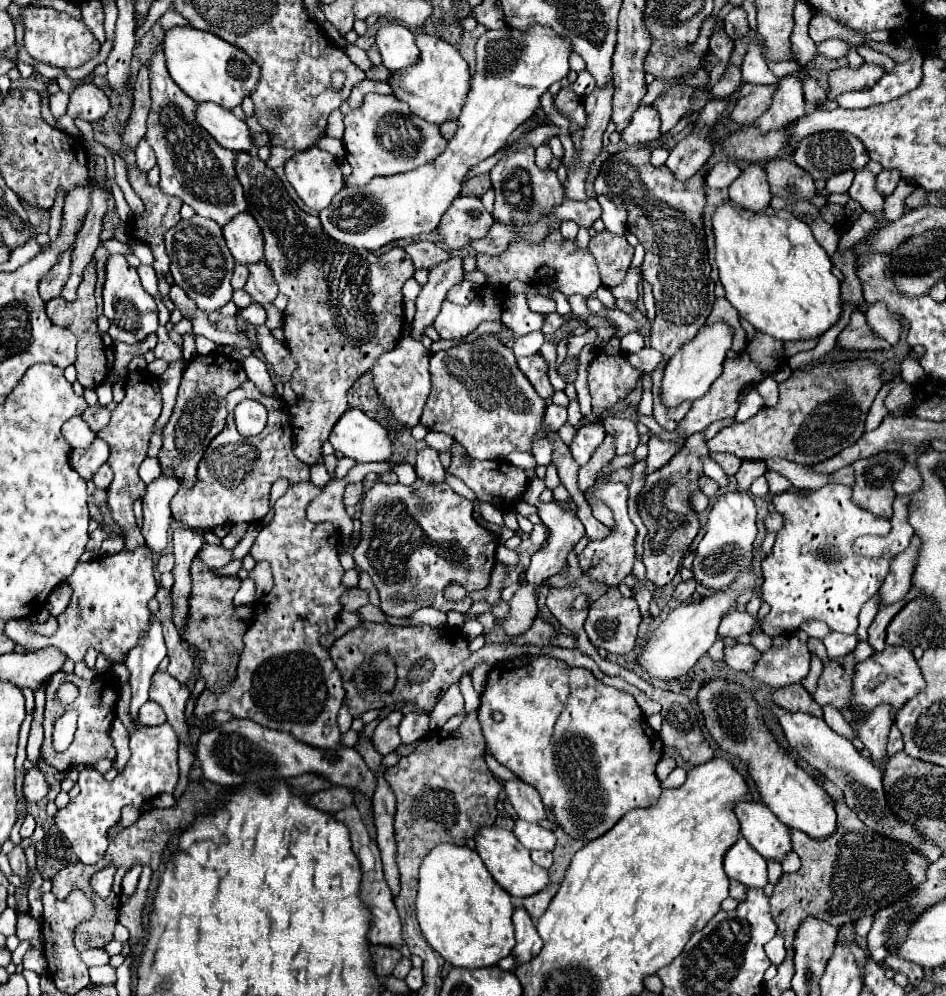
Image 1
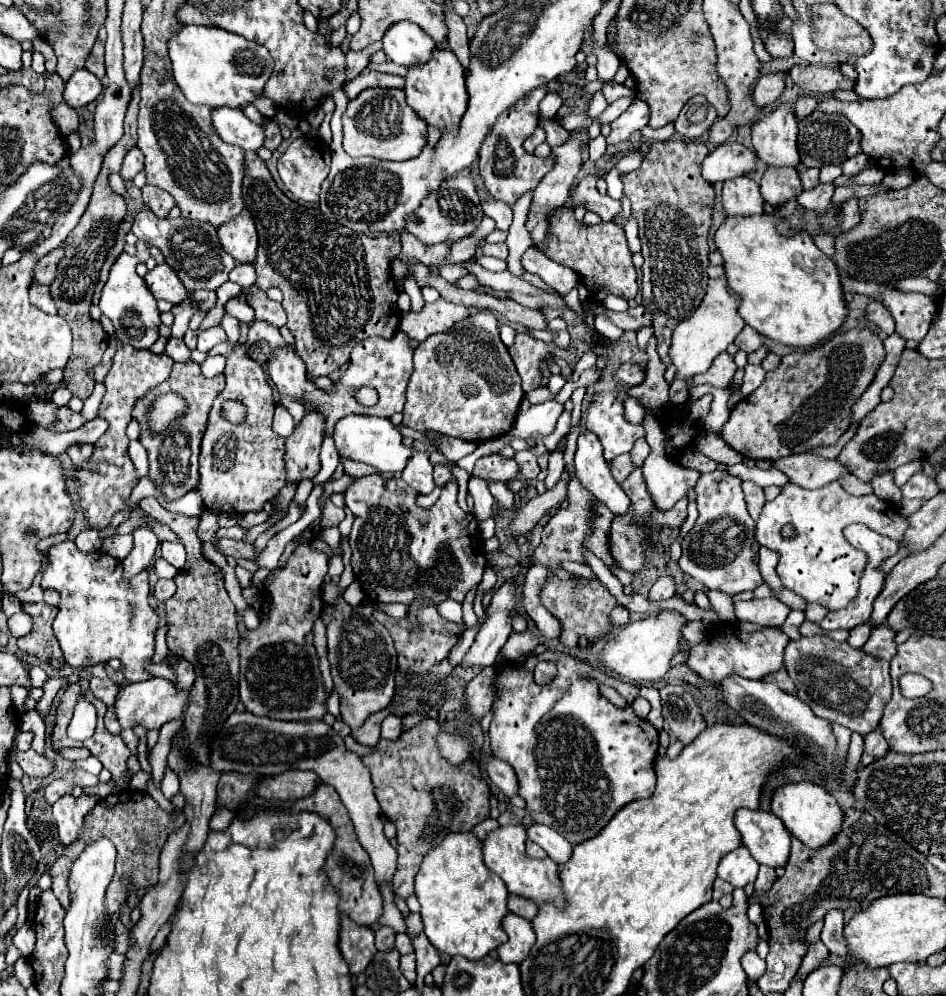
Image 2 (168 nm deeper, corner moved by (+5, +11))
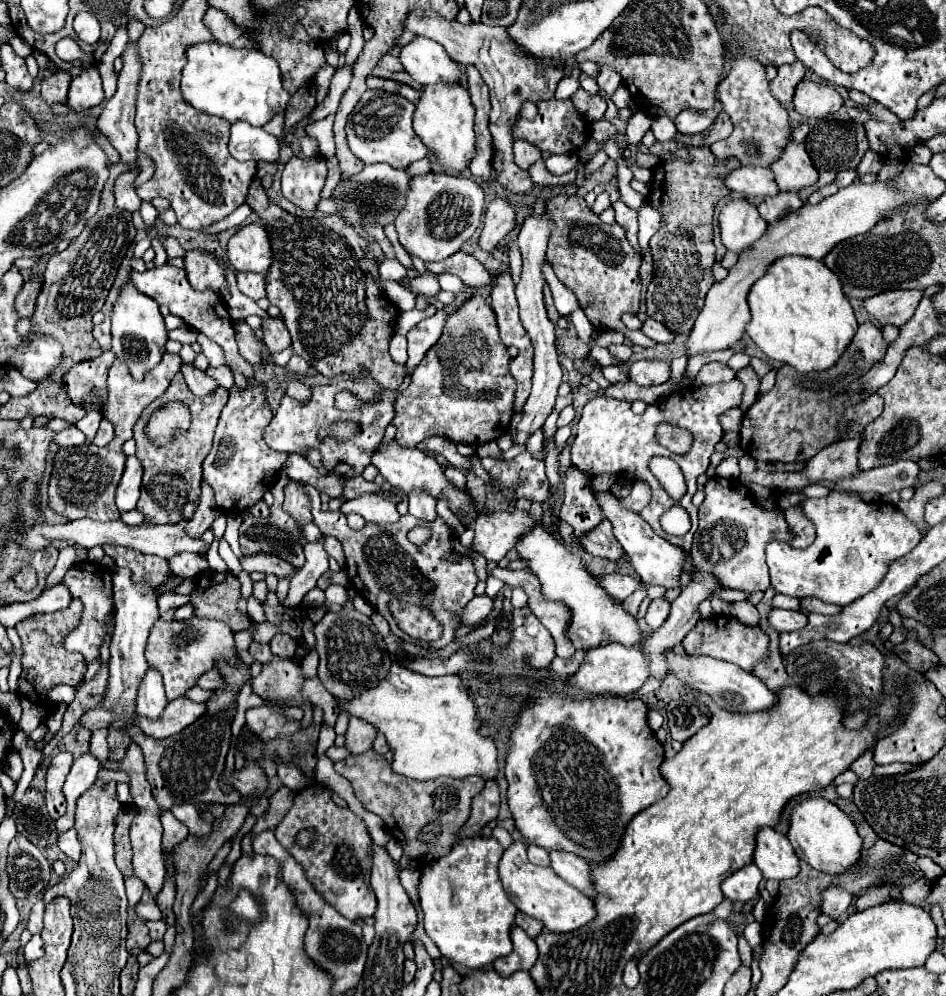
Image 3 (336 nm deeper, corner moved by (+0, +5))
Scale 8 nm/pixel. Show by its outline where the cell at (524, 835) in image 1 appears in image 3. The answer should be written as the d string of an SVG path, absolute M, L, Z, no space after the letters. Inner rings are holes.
M552 851L550 859L552 859L552 869L556 875L560 875L566 883L576 887L580 893L588 895L590 899L596 897L588 861L576 857L574 853L564 853L564 851Z

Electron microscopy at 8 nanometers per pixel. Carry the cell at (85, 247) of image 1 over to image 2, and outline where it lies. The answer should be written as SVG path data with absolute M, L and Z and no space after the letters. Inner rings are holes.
M57 247L51 253L47 253L41 261L39 267L35 267L35 279L33 283L41 283L41 285L51 285L57 277L57 265L65 255L65 247Z

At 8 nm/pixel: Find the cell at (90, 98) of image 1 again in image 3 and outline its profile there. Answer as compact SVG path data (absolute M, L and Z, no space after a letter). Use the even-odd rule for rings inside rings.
M86 67L70 83L68 107L74 111L84 111L100 105L102 101L104 101L104 89L102 89L100 73L96 67Z

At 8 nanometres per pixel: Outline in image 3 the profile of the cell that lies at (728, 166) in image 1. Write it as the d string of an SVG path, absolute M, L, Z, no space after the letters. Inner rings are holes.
M740 167L732 171L724 183L728 189L736 193L744 193L748 197L774 197L780 193L774 173L764 167Z

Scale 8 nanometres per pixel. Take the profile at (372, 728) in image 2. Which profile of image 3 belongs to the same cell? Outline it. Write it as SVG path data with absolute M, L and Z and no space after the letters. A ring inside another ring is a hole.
M350 719L344 747L346 747L352 755L360 755L360 753L366 753L366 751L372 747L374 737L376 737L376 729L368 727L366 721Z

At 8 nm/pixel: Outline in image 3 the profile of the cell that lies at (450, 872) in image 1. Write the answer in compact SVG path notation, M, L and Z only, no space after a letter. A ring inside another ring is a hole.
M494 837L460 841L446 857L432 861L432 865L424 869L418 887L426 935L444 957L470 969L480 969L512 951L510 929L518 909L508 899L498 879L498 861L502 853L504 849Z

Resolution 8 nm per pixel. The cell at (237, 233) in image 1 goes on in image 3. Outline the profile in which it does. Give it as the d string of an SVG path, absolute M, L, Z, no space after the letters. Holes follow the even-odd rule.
M252 223L236 231L228 241L228 263L238 271L266 275L272 265L272 247L264 225Z

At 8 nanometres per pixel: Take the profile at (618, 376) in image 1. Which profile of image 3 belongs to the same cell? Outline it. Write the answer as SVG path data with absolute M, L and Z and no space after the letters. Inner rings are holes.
M642 359L630 365L630 381L638 385L660 385L670 379L670 361Z

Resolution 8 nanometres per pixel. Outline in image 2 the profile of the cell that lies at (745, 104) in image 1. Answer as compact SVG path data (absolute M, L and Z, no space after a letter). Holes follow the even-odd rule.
M767 73L767 75L761 75L755 89L753 89L753 101L757 107L767 107L771 105L773 101L779 99L779 95L783 93L785 89L785 79L783 79L783 73Z

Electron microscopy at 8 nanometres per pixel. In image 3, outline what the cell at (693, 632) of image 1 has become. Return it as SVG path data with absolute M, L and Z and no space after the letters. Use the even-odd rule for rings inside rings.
M604 645L604 647L596 647L590 649L580 665L580 669L570 677L570 685L574 689L586 691L586 693L594 693L594 695L630 695L634 691L638 691L642 687L642 683L648 679L648 661L644 659L640 647L628 649L624 645Z

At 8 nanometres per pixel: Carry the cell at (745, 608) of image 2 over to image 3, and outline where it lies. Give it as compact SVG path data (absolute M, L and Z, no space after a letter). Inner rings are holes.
M772 609L770 611L770 625L778 631L798 631L808 623L808 617L802 611L788 611L788 609Z

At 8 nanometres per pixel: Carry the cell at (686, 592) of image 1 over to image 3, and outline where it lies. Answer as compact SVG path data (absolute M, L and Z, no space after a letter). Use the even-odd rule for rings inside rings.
M660 597L660 599L654 599L650 603L644 619L646 619L646 623L648 623L650 629L656 629L656 627L660 627L666 621L668 613L670 613L670 603L664 597Z

